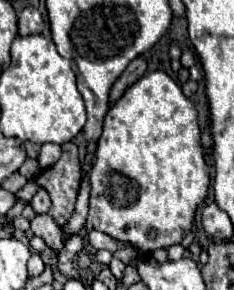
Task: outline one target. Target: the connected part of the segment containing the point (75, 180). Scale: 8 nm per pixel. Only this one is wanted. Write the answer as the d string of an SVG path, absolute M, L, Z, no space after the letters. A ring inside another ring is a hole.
M72 142L62 144L62 158L48 170L42 170L36 182L48 190L52 198L52 218L64 226L68 224L72 212L74 212L74 202L80 190L80 180L82 180L82 170L80 170L80 160L78 160L78 148Z

